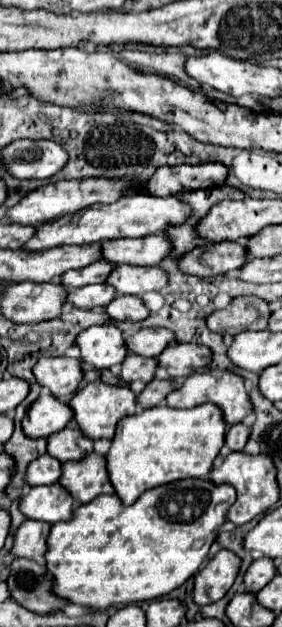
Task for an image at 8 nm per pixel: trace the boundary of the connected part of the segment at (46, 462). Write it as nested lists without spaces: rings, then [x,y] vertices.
[[[44,454],[40,458],[36,458],[26,472],[26,482],[30,486],[40,486],[40,484],[54,484],[60,480],[60,470],[62,464],[56,462],[56,458],[52,458],[50,454]]]

